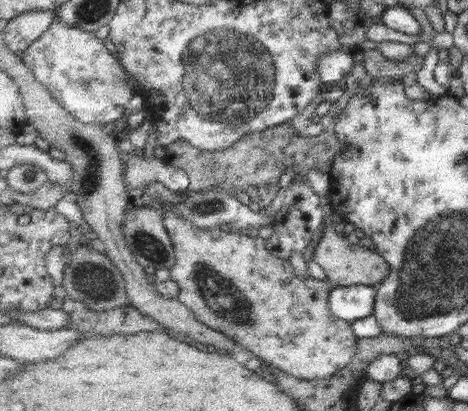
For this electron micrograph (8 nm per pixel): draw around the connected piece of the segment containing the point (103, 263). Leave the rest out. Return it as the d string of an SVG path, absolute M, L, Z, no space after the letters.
M81 243L72 252L72 258L70 265L64 268L64 289L70 298L85 302L93 310L111 310L129 304L126 279L102 249L92 249Z

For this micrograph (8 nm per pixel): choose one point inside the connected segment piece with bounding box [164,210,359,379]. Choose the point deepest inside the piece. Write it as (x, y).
(233, 283)

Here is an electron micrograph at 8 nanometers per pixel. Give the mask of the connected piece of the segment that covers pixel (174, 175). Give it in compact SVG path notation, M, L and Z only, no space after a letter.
M139 152L127 154L124 158L126 183L133 194L155 181L175 192L185 192L190 188L190 175L186 170L169 164L166 159L144 158Z

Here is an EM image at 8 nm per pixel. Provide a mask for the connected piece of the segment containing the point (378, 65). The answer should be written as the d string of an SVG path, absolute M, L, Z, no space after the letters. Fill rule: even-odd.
M377 48L367 50L367 52L358 52L358 57L364 59L359 61L364 65L364 69L372 79L385 78L386 76L399 79L409 72L421 71L424 62L424 58L418 55L413 55L402 61L391 60L385 58Z

